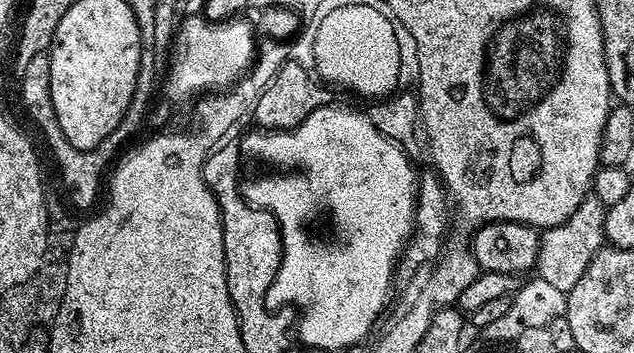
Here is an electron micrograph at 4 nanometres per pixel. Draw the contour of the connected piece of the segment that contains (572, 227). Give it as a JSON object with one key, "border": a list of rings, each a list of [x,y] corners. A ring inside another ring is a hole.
{"border":[[[594,194],[587,196],[580,208],[565,224],[548,227],[542,231],[539,241],[537,276],[563,292],[570,293],[596,255],[604,247],[604,216],[606,206]]]}

